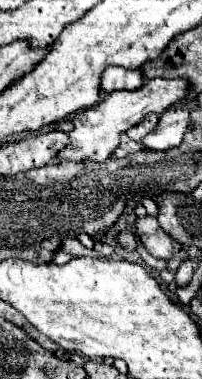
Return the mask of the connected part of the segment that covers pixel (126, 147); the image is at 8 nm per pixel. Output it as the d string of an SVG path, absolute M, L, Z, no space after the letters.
M122 134L122 142L120 142L120 146L114 150L114 158L124 158L126 154L138 152L138 150L142 150L142 148L144 148L144 144L134 142L134 140L130 140L126 134Z

